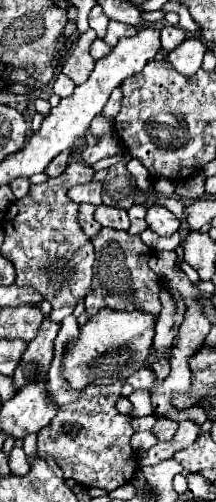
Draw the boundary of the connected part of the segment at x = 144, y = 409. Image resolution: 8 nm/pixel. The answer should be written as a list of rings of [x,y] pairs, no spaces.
[[[140,389],[140,391],[134,391],[130,397],[130,403],[132,403],[132,411],[130,411],[130,417],[144,417],[144,415],[150,415],[154,409],[152,409],[152,403],[150,403],[150,393]]]

